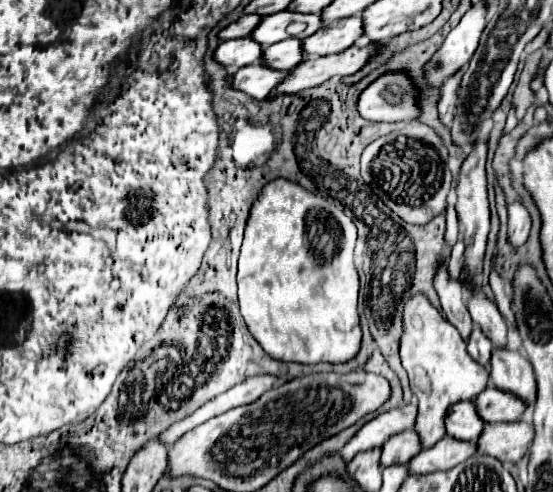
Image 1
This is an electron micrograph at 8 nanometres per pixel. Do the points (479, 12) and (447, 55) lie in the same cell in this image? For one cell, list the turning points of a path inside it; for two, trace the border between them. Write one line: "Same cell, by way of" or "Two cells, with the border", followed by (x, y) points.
Same cell, by way of (460, 35)

